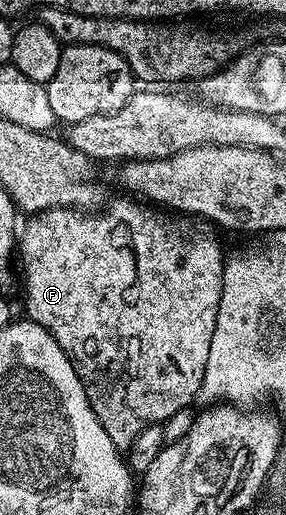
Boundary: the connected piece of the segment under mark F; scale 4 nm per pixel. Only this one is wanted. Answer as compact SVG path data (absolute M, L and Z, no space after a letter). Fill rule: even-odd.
M112 199L105 210L80 210L77 208L50 208L47 212L36 212L30 217L27 225L22 225L21 235L17 240L17 250L23 254L23 272L27 275L27 312L26 315L49 334L65 350L65 354L73 362L81 382L85 386L85 394L89 398L89 406L93 406L93 414L105 426L105 434L113 438L120 450L131 447L133 438L141 434L151 424L163 424L177 410L185 410L196 403L201 390L201 378L205 374L205 362L209 362L209 342L213 338L213 326L217 326L217 306L221 302L223 289L223 266L225 251L207 232L195 228L191 236L187 236L187 228L175 220L162 220L156 209L142 208L131 200Z

